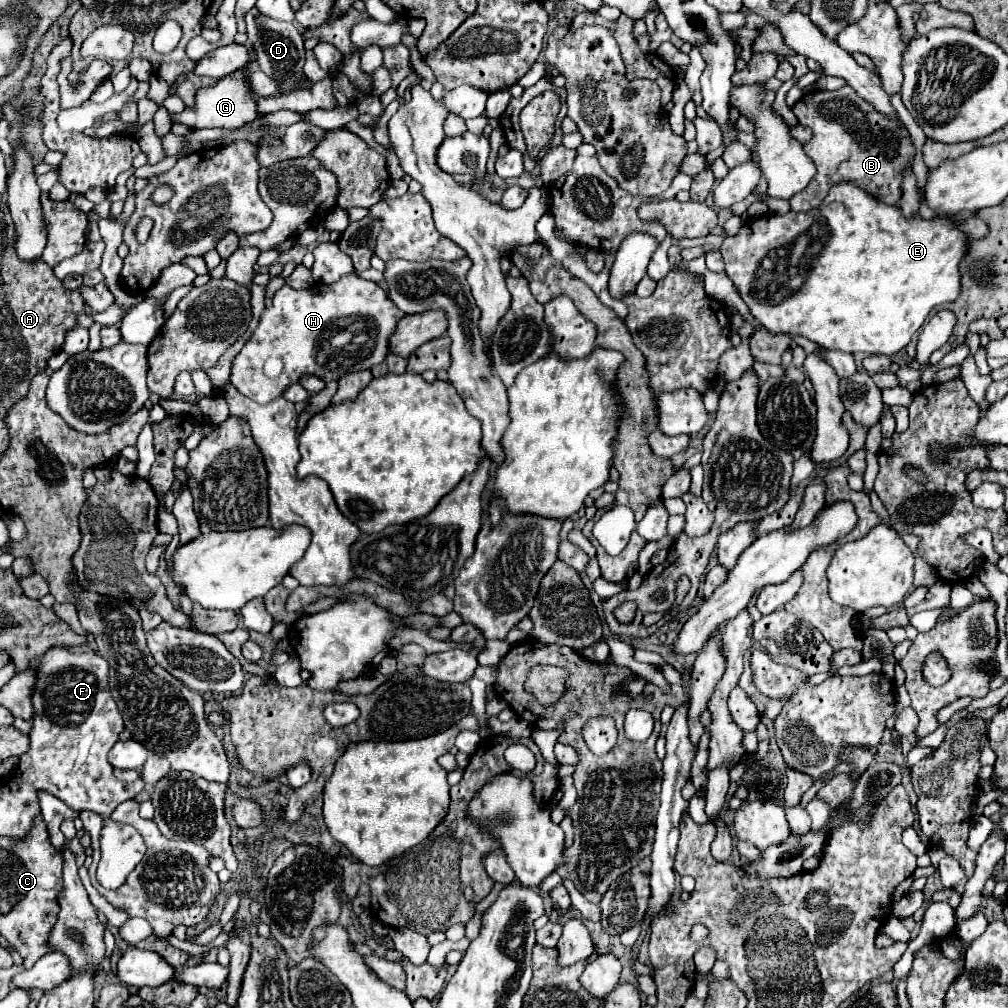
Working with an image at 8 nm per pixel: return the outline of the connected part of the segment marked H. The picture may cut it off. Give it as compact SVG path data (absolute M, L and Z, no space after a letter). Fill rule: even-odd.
M357 274L341 276L335 284L313 284L307 290L293 290L283 286L273 294L273 306L267 308L259 320L259 326L243 346L243 350L231 362L229 384L233 384L243 396L267 404L281 396L281 390L299 382L301 376L313 374L325 382L337 380L349 372L367 370L375 364L381 364L389 354L387 340L395 332L395 324L405 314L391 304L387 292L371 280L363 280Z

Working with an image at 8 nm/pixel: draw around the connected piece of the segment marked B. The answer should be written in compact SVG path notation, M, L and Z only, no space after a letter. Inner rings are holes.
M843 86L833 92L807 92L799 102L793 104L791 110L797 116L799 124L809 126L813 132L811 140L805 144L805 152L817 166L817 174L807 184L807 188L789 200L793 212L809 212L811 208L819 208L829 188L839 182L851 182L859 188L865 188L865 192L889 206L895 206L895 202L899 202L903 168L911 166L915 156L915 148L907 130L899 128L895 120L875 112L875 108L861 100L851 86ZM857 110L865 118L861 124L863 128L853 128Z

